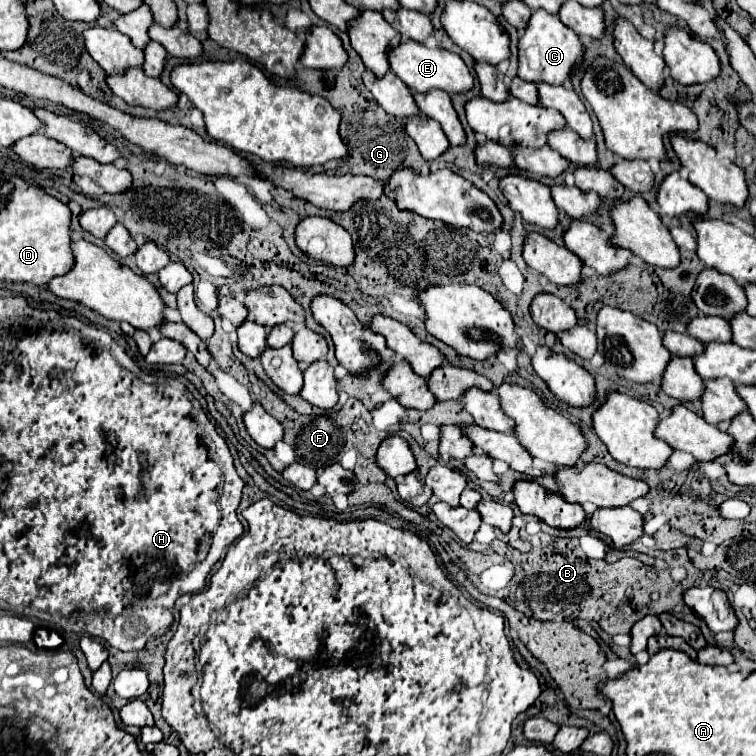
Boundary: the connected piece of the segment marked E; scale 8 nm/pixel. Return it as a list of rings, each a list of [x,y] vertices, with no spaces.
[[[403,40],[401,46],[389,52],[389,64],[391,70],[415,92],[427,94],[429,90],[443,90],[447,94],[459,94],[469,92],[473,88],[473,76],[467,68],[467,64],[459,58],[459,54],[441,50],[441,48],[427,48],[423,44]]]

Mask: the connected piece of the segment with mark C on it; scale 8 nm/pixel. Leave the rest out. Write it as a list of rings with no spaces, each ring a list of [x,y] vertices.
[[[535,10],[519,40],[519,74],[517,76],[533,84],[539,84],[539,82],[565,84],[583,64],[583,56],[585,56],[585,48],[573,30],[569,30],[557,16],[551,16],[545,10]]]

